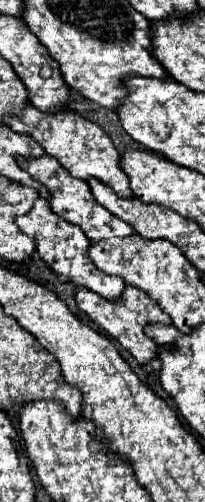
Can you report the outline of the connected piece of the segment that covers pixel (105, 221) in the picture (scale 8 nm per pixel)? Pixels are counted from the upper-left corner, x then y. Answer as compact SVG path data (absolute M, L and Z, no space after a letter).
M40 156L36 160L20 160L20 166L40 184L44 184L50 192L50 208L52 212L56 212L58 216L62 216L64 220L68 220L70 224L76 224L84 230L84 234L92 240L92 242L100 242L100 240L110 240L110 238L124 238L124 236L132 236L134 228L128 226L126 222L122 222L120 218L112 216L104 206L100 206L96 202L96 198L90 192L90 186L84 180L76 180L74 176L68 176L68 172L64 172L64 168L60 168L58 160L52 160L52 156Z

